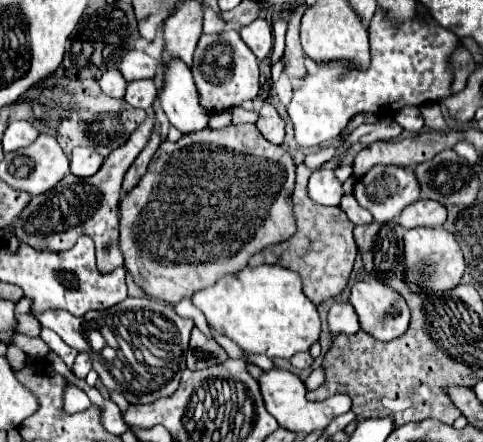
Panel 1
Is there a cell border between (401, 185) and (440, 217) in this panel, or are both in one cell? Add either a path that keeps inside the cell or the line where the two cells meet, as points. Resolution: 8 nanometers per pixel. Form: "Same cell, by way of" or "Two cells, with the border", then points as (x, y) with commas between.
Two cells, with the border (396, 221), (404, 207), (411, 205), (414, 201), (418, 201), (421, 198)

